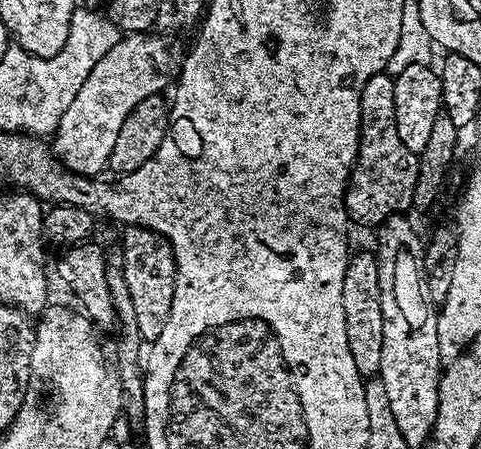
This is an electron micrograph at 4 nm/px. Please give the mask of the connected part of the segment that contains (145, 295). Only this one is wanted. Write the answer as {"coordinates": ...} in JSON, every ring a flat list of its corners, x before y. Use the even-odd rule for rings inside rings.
{"coordinates":[[126,226,125,236,121,239,121,248,125,257,125,280,127,289,131,289,131,301,135,301,135,321,139,325,139,333,146,344,151,345,163,333,163,325,169,316,173,300,173,286,177,281,177,261,173,256,173,246,164,235,149,227]]}

